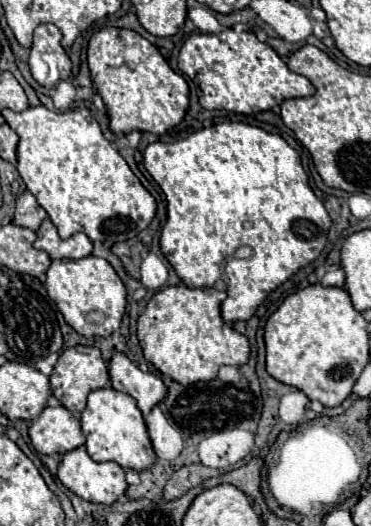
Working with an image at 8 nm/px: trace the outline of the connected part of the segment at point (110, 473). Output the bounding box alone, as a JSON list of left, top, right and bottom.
[57,447,127,505]

